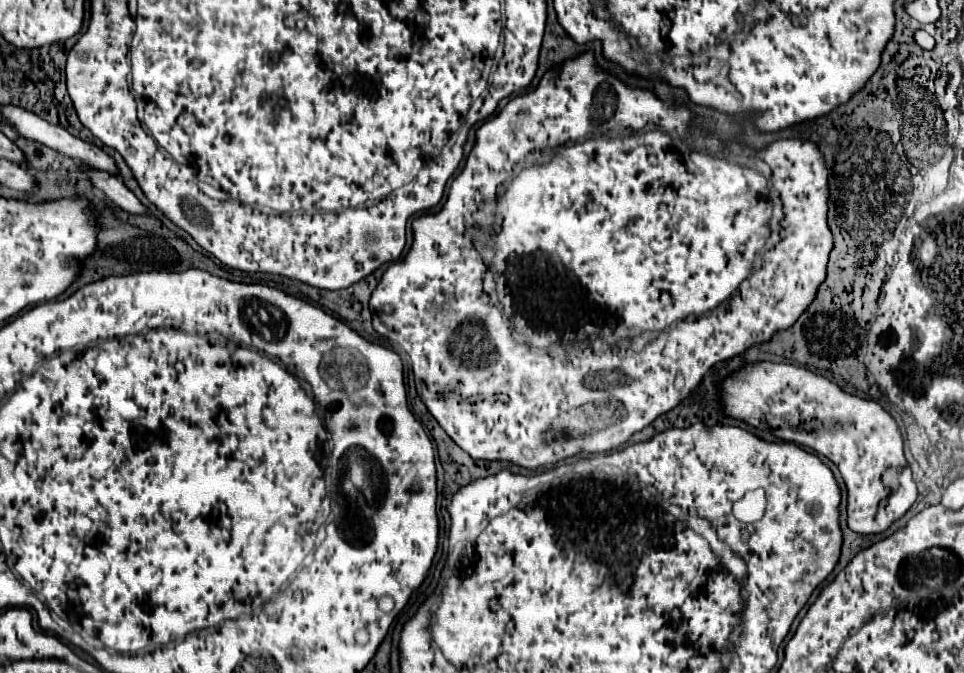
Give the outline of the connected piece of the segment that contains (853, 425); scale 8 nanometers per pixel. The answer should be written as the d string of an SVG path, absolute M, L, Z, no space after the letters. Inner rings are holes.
M753 362L735 370L729 378L719 384L719 404L725 416L747 422L757 430L771 430L773 436L807 446L827 456L841 472L847 486L847 526L857 534L879 534L885 532L895 520L899 520L917 500L917 486L911 478L911 468L903 456L903 440L893 416L877 402L847 394L835 382L825 376L817 376L805 368L793 364L775 362ZM837 424L839 430L851 430L851 434L829 434L829 428Z

